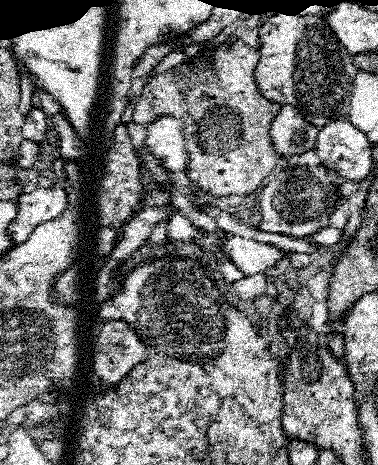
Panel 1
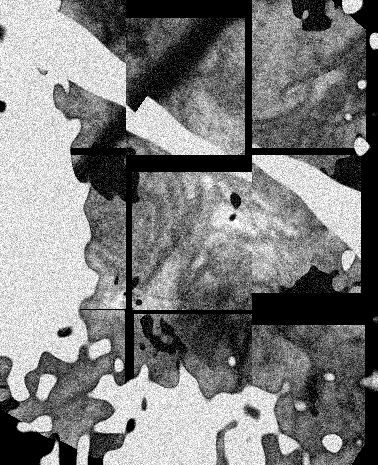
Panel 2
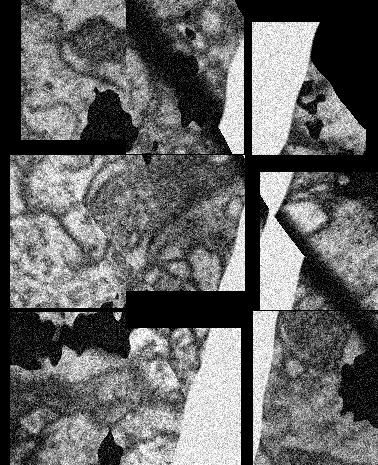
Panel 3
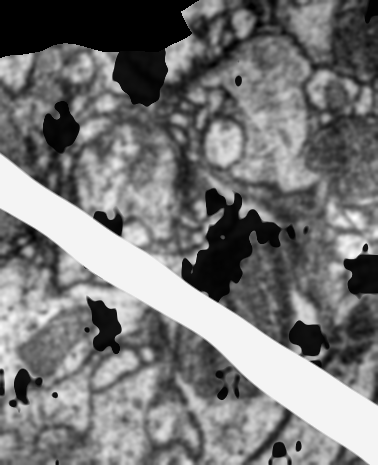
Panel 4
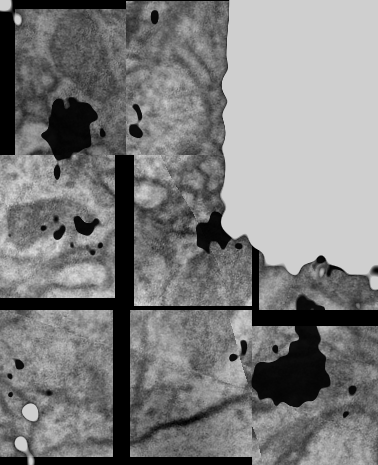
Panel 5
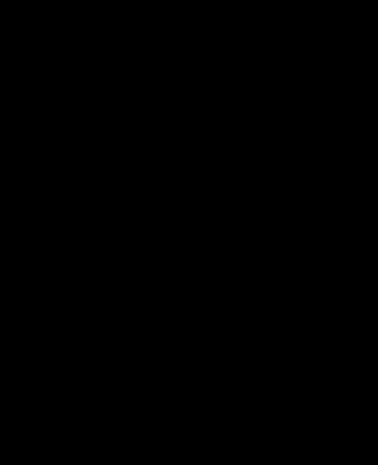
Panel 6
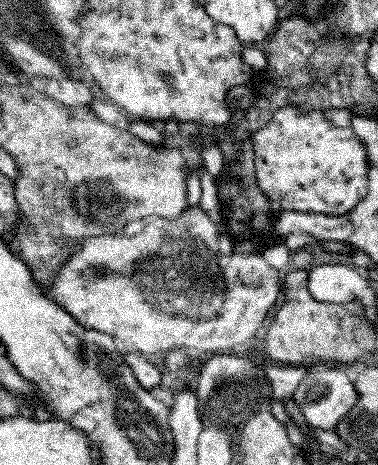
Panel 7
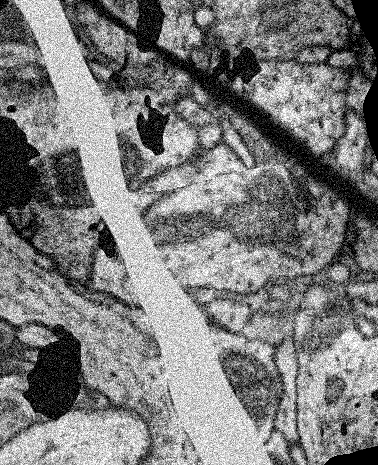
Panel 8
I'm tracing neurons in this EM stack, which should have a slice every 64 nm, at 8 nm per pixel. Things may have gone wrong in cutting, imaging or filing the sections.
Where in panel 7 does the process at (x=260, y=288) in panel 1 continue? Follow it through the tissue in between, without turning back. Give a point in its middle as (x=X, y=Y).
(x=175, y=361)

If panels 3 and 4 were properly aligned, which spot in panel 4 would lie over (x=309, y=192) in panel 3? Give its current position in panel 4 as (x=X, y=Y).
(x=198, y=138)

